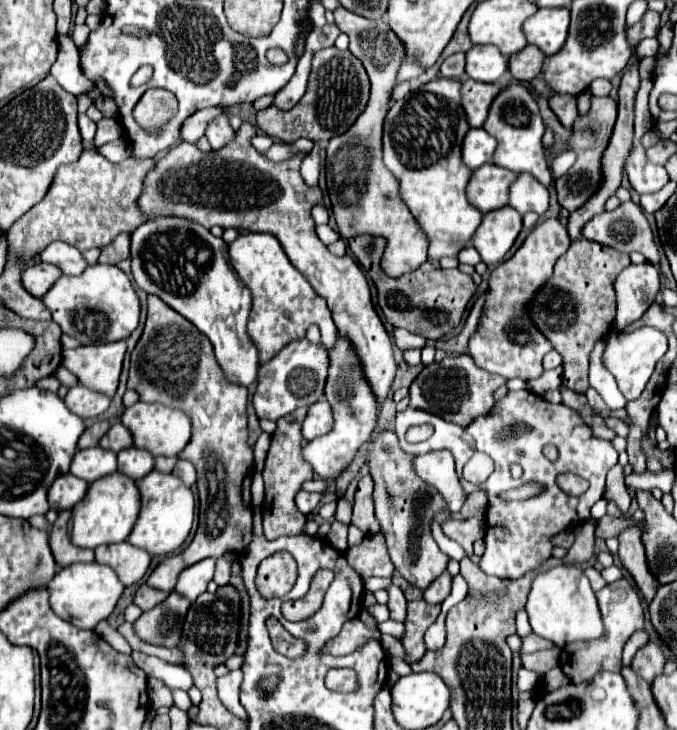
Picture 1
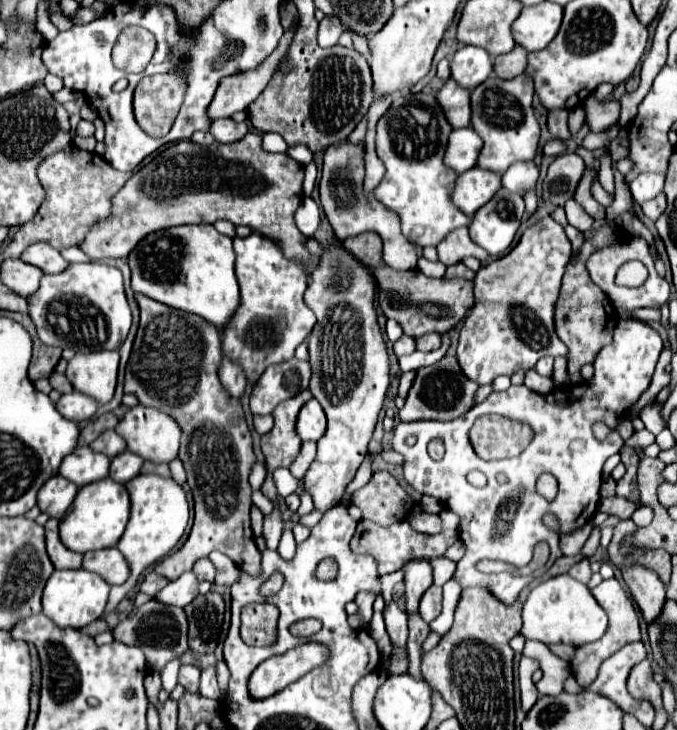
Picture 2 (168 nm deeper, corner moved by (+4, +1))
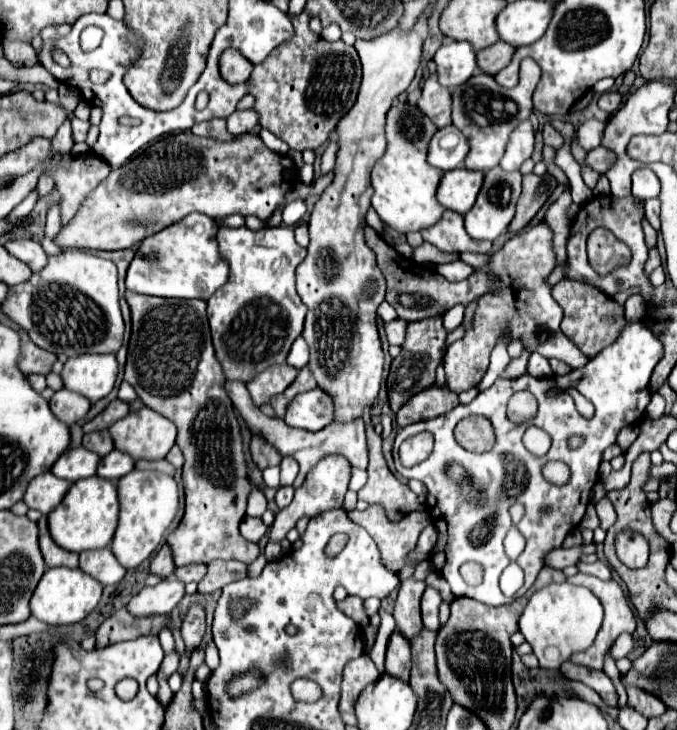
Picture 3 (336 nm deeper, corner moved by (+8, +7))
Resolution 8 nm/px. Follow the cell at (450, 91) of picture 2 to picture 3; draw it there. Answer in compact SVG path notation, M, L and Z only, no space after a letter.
M435 73L425 81L417 107L437 125L437 129L451 125L451 91L439 87Z

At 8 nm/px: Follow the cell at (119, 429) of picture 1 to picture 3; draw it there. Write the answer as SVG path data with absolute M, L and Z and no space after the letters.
M93 431L83 437L83 447L87 447L89 451L95 451L99 457L103 457L113 449L113 441L111 441L109 431Z

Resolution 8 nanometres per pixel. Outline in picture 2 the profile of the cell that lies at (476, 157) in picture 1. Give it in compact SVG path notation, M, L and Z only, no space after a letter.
M453 129L445 153L445 165L457 173L465 173L477 165L477 157L483 149L481 137L471 129Z

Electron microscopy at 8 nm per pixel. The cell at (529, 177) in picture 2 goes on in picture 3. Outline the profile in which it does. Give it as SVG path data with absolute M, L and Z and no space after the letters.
M523 121L509 137L509 143L505 147L505 155L501 159L501 167L505 171L517 171L521 167L521 163L531 157L533 147L535 147L533 125L531 125L531 121Z

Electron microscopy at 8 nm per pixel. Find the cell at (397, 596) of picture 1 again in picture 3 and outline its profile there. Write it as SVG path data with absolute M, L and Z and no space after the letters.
M395 631L391 635L391 641L389 641L389 647L387 647L385 673L391 673L397 679L403 679L407 683L409 681L409 671L411 671L411 647L409 647L409 641Z

